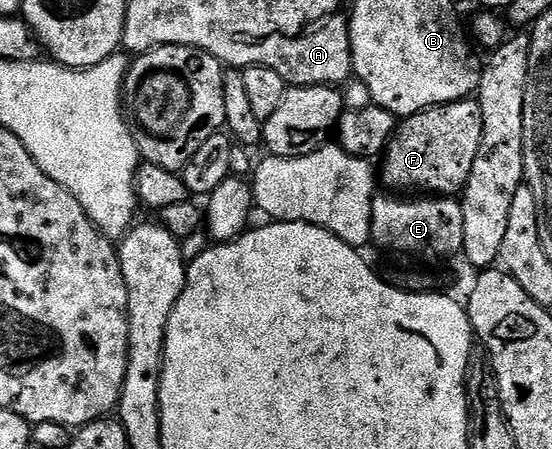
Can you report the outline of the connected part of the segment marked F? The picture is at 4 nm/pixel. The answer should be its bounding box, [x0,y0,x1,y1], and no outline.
[382,97,482,196]

